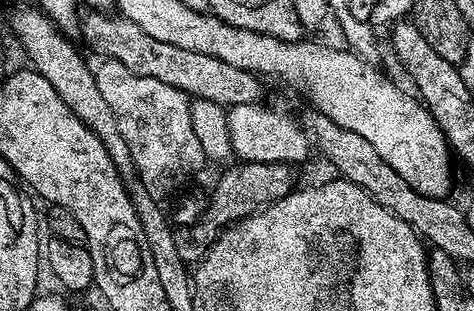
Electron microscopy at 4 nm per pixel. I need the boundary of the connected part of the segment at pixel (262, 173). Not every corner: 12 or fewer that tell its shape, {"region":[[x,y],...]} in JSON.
{"region":[[288,163],[233,167],[204,211],[174,230],[196,265],[227,227],[298,186]]}

